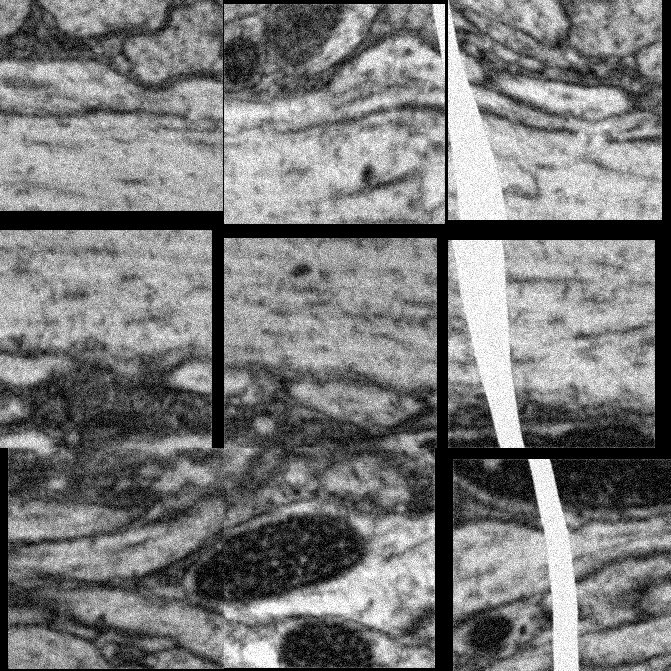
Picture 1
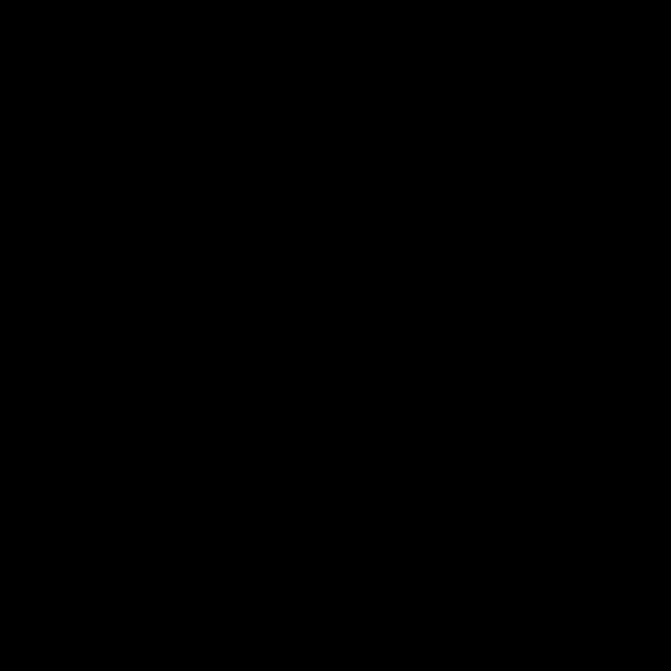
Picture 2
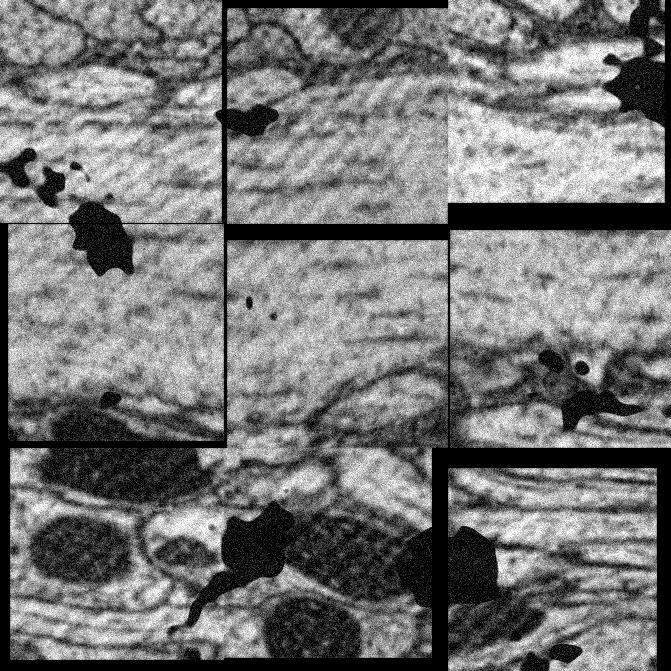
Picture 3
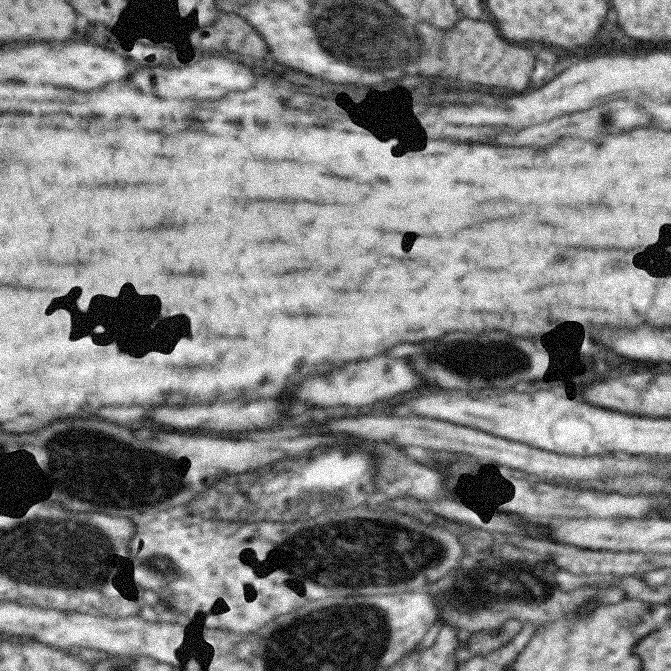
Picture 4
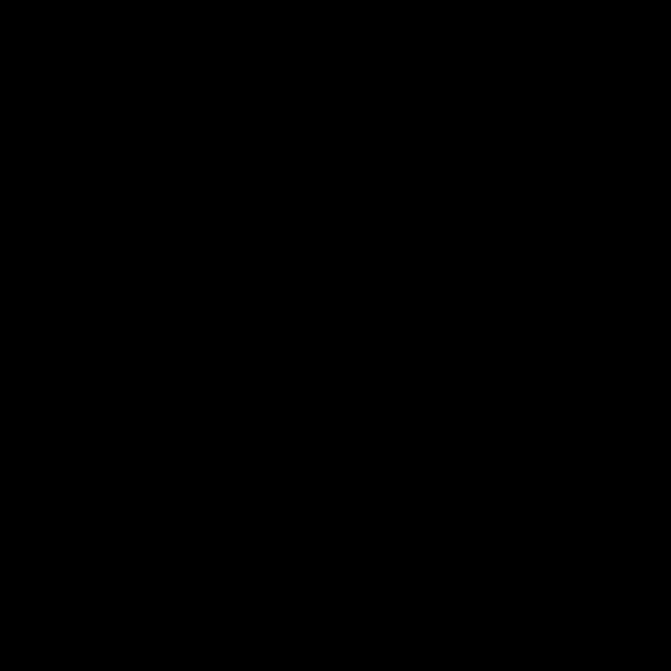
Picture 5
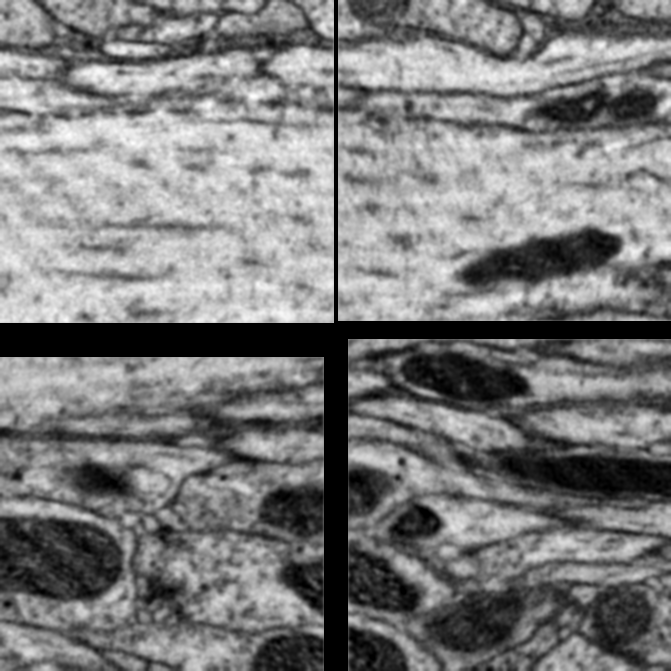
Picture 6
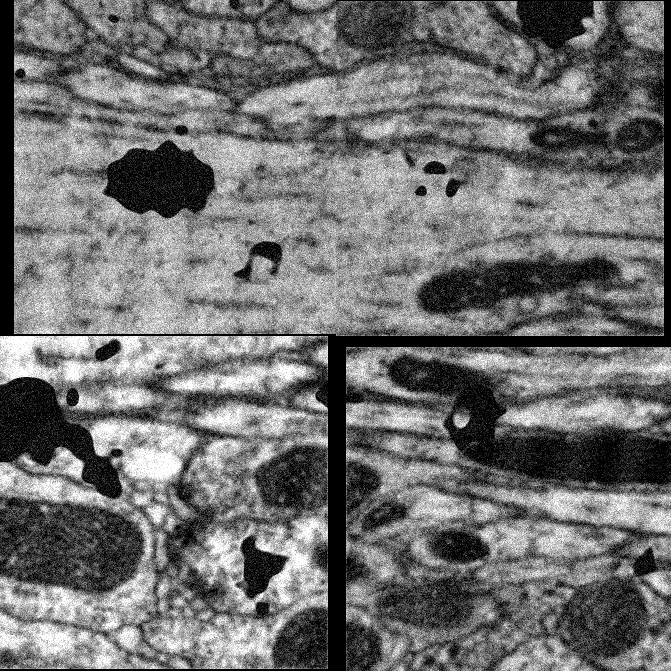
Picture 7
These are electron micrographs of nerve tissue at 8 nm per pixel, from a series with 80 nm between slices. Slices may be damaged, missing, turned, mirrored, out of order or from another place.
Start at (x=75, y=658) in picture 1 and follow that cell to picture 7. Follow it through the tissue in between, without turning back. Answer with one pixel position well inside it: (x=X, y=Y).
(x=545, y=670)

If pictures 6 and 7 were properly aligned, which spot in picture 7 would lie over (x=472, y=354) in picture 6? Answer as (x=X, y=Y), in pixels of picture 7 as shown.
(x=468, y=357)

